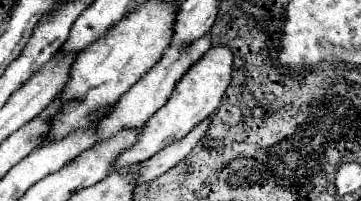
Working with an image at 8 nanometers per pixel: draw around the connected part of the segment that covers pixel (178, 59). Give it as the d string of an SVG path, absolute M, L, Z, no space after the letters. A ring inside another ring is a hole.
M204 34L202 38L198 38L194 44L190 44L188 48L178 48L178 46L168 46L164 56L160 58L160 62L148 70L126 94L122 94L122 98L118 100L116 108L112 110L112 114L108 118L104 118L100 122L100 130L98 130L98 142L102 142L104 138L110 138L112 134L120 132L122 128L134 128L134 126L144 126L144 122L148 122L148 118L160 110L168 98L172 96L172 90L174 86L180 82L180 78L186 74L186 70L196 64L196 60L200 60L206 50L210 48L212 44L212 36L210 34Z

